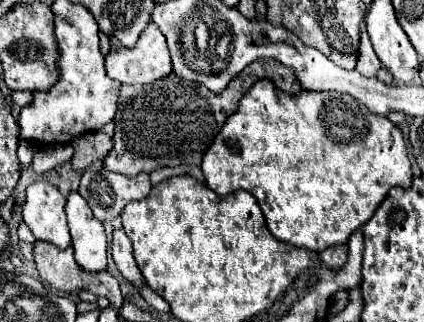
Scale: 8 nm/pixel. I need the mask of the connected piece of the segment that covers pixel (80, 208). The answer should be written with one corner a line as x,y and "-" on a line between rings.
71,191
67,197
67,221
71,229
75,259
85,271
105,271
107,269
107,235
99,219
93,217
89,205
79,195

